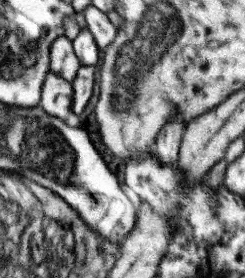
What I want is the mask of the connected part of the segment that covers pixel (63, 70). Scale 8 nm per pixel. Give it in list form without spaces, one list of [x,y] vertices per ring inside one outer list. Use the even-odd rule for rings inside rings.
[[[61,35],[49,46],[49,71],[71,83],[81,63],[75,57],[71,40]]]

